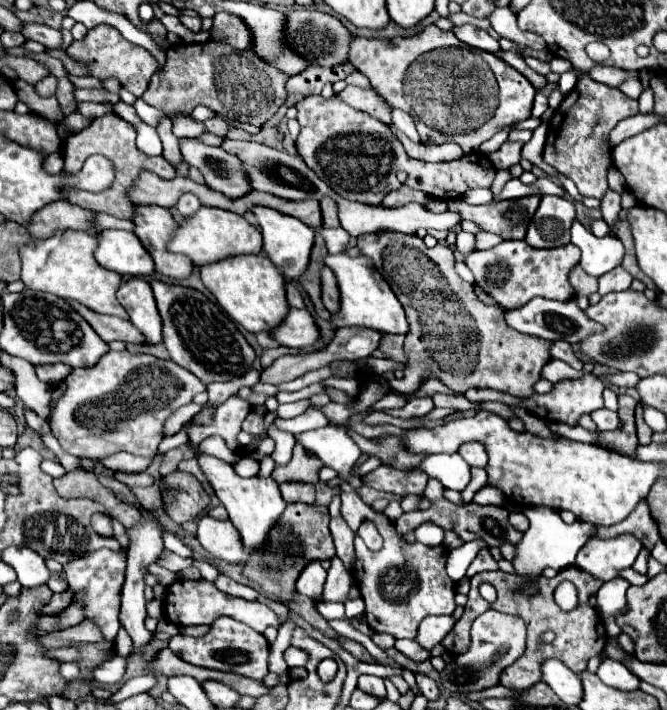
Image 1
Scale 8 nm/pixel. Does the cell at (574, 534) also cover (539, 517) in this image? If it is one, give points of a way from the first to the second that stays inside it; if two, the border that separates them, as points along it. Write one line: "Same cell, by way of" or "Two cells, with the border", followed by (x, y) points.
Same cell, by way of (557, 534)

